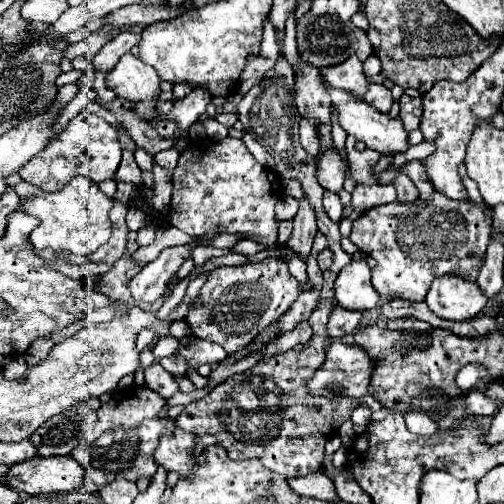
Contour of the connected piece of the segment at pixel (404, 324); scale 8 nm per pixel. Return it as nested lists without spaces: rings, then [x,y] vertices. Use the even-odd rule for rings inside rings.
[[[396,318],[388,320],[390,330],[430,330],[430,324],[420,322],[418,318]]]

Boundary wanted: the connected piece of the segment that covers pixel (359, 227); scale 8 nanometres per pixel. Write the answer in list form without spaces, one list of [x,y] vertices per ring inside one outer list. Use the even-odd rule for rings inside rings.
[[[420,160],[406,162],[400,170],[408,174],[412,182],[416,182],[420,198],[408,204],[390,202],[370,208],[358,220],[354,220],[350,236],[360,252],[378,260],[378,266],[372,270],[372,284],[376,292],[384,296],[394,292],[404,300],[420,302],[426,298],[426,292],[436,276],[458,274],[462,278],[476,280],[492,234],[492,206],[474,204],[472,200],[454,202],[452,198],[438,194],[434,186],[430,186]]]

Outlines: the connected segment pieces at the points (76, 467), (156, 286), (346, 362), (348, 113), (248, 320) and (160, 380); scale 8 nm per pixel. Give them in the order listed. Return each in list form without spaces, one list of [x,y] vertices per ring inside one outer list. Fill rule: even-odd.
[[[34,456],[14,464],[6,474],[8,486],[28,496],[70,492],[82,484],[82,478],[84,470],[72,456]]]
[[[208,230],[206,234],[198,236],[196,242],[190,242],[186,246],[174,246],[174,248],[162,250],[160,256],[154,262],[146,264],[142,268],[142,272],[138,272],[128,282],[128,288],[132,292],[134,302],[156,302],[158,298],[162,298],[164,290],[166,290],[166,282],[172,276],[176,276],[182,262],[192,256],[192,250],[196,246],[204,246],[208,240],[216,238],[220,232],[222,230]]]
[[[330,342],[328,356],[322,368],[318,368],[314,378],[308,382],[308,390],[310,394],[330,394],[330,398],[360,398],[368,392],[372,368],[374,362],[360,346]]]
[[[326,86],[326,90],[332,96],[334,106],[338,108],[338,122],[346,130],[346,134],[354,136],[356,140],[364,142],[368,148],[372,148],[372,150],[376,150],[376,152],[380,152],[384,156],[394,156],[394,154],[406,152],[410,148],[410,144],[408,144],[408,132],[404,130],[400,118],[392,118],[388,114],[382,114],[382,112],[374,110],[370,104],[356,100],[352,94],[348,94],[344,90],[330,88],[330,86]]]
[[[266,258],[258,264],[222,266],[216,268],[202,286],[202,308],[190,310],[186,322],[196,338],[220,344],[228,354],[248,346],[262,328],[276,322],[290,310],[302,292],[302,284],[288,272],[288,264],[276,258]],[[212,296],[212,316],[210,316]]]
[[[158,362],[144,368],[144,378],[146,378],[146,386],[152,388],[154,392],[158,392],[160,396],[164,396],[166,400],[178,392],[178,384],[174,382],[172,374],[166,372]]]

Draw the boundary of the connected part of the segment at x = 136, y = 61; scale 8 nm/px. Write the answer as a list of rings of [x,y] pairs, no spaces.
[[[128,52],[120,58],[114,70],[110,70],[106,84],[116,92],[118,98],[142,102],[152,98],[152,94],[160,88],[160,78],[152,66],[146,66],[140,58]]]

